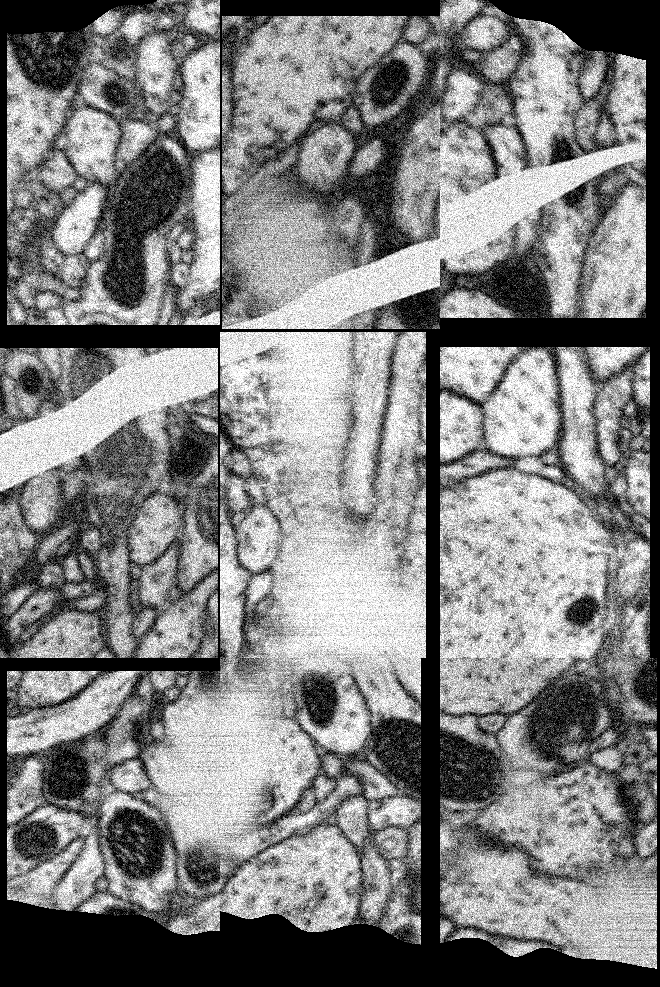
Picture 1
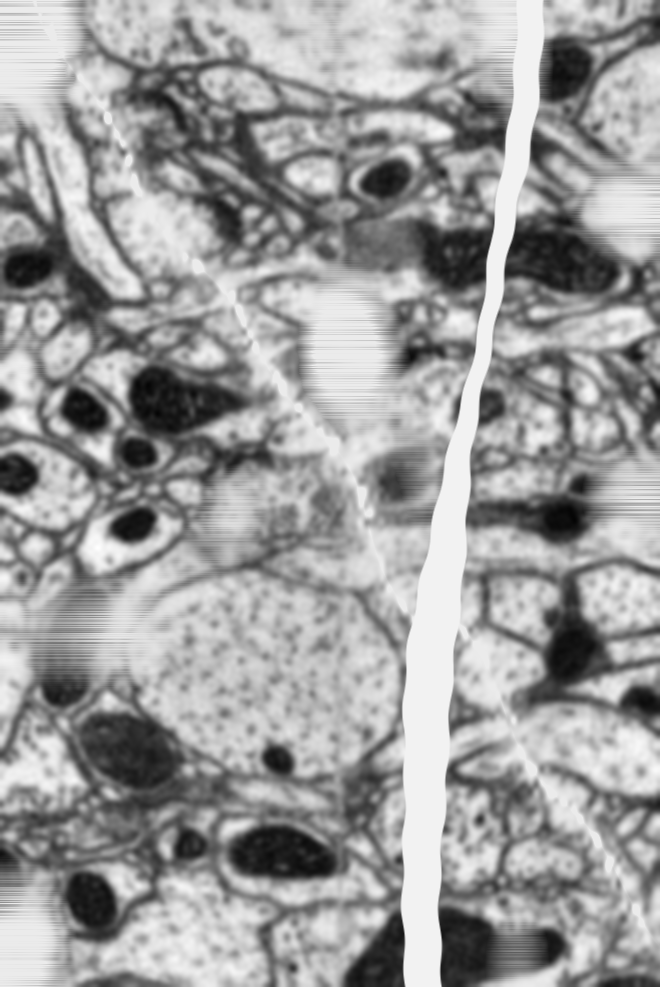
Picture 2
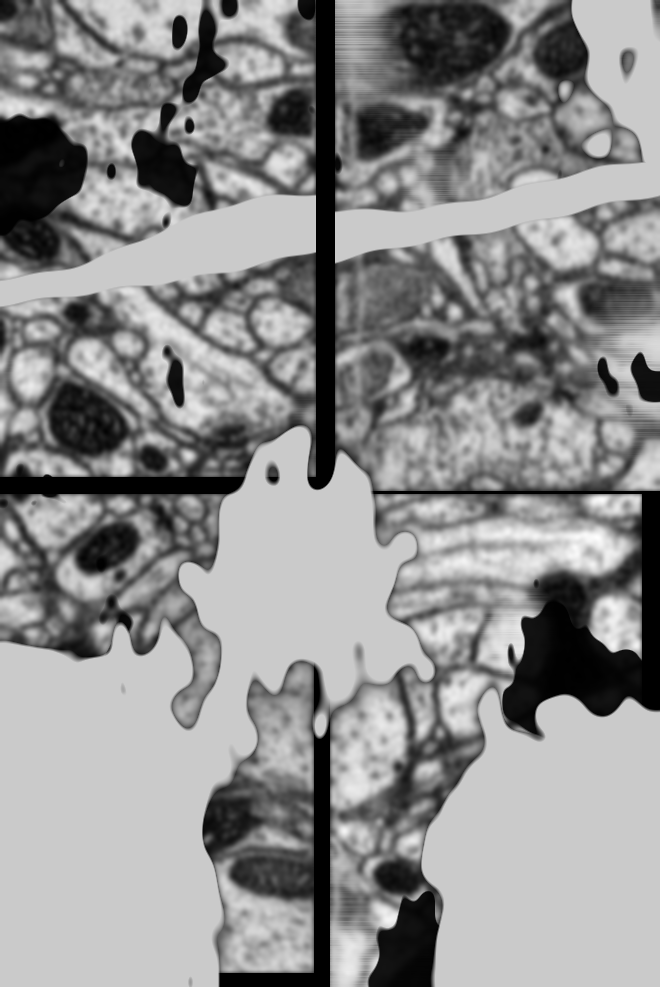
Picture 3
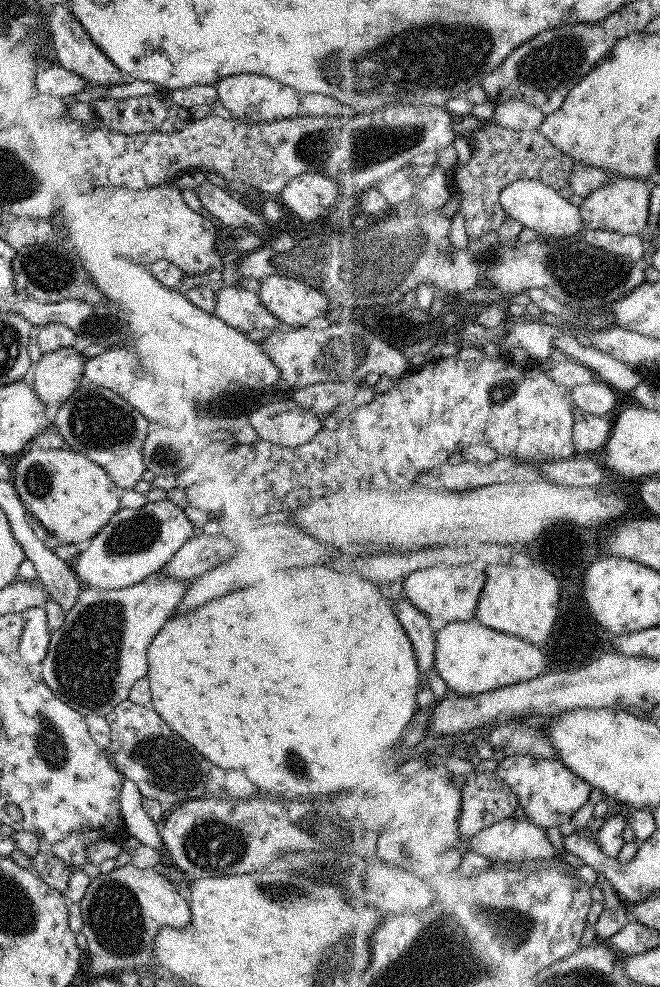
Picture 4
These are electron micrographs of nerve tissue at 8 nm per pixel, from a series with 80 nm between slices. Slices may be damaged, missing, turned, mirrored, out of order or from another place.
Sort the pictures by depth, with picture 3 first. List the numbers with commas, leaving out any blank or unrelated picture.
3, 4, 1, 2

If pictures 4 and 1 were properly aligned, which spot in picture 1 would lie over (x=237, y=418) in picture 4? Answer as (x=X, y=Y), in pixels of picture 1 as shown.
(x=245, y=591)

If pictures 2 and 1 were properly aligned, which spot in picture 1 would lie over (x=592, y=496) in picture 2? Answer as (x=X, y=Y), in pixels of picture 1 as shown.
(x=369, y=237)

